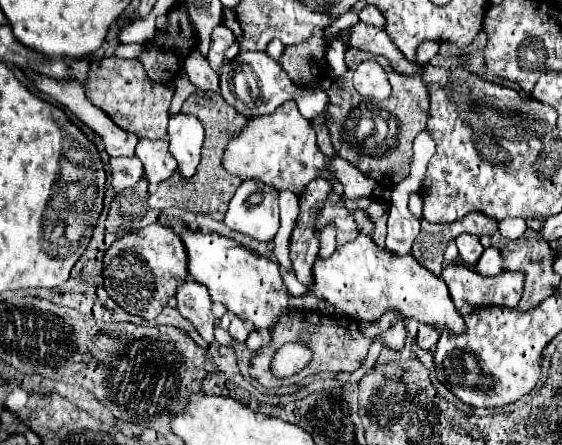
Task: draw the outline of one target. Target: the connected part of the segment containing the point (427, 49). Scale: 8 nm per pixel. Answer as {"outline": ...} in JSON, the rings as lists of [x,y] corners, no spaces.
{"outline":[[[429,41],[421,43],[421,47],[417,47],[417,59],[415,59],[415,63],[417,65],[427,65],[439,53],[439,45],[441,43],[429,43]]]}

